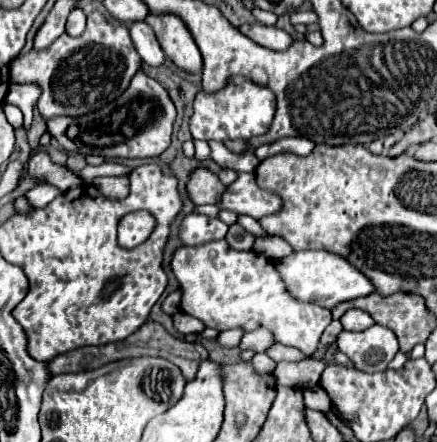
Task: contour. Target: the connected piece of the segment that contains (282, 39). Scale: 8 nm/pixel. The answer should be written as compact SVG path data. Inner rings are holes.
M242 25L240 31L250 37L254 43L272 49L272 51L286 51L290 47L290 43L294 41L290 33L286 33L284 29L278 27L266 27L266 25Z

